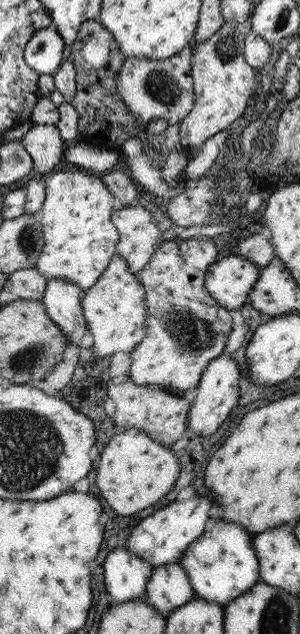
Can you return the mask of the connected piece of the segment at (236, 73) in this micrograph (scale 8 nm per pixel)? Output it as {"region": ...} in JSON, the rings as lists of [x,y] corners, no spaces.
{"region":[[[249,21],[223,22],[211,37],[192,48],[193,106],[179,123],[178,132],[185,152],[199,151],[206,139],[228,127],[250,106],[257,86],[257,71],[245,62],[242,52],[242,42],[249,30]]]}

